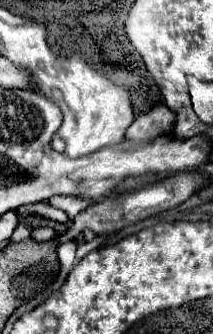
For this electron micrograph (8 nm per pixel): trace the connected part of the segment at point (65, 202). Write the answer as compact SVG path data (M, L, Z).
M56 195L56 197L48 199L46 203L48 203L48 205L52 205L52 207L56 207L56 209L66 211L66 215L68 215L70 219L74 219L78 211L86 209L88 205L92 205L92 201L88 201L88 203L86 203L86 199L80 199L80 197L60 197L60 195Z

